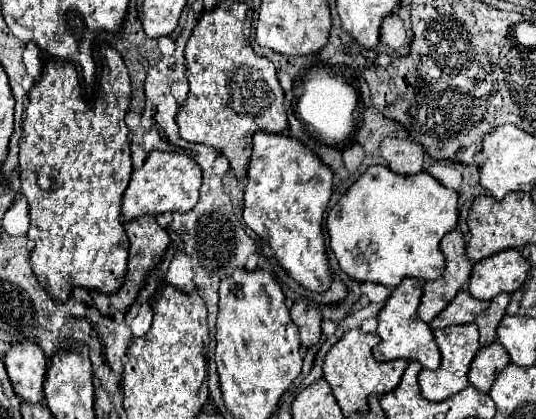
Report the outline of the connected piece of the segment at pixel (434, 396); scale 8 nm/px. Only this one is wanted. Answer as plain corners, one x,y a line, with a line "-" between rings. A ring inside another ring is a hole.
459,324
459,326
449,326
443,330
435,330
435,342
441,350
441,366
439,370
427,370
423,368
419,372
419,386
421,386
421,396
429,402
443,402
447,398
451,398
453,394
465,390
469,386
469,364
475,358
475,354
479,352
479,332
475,324

